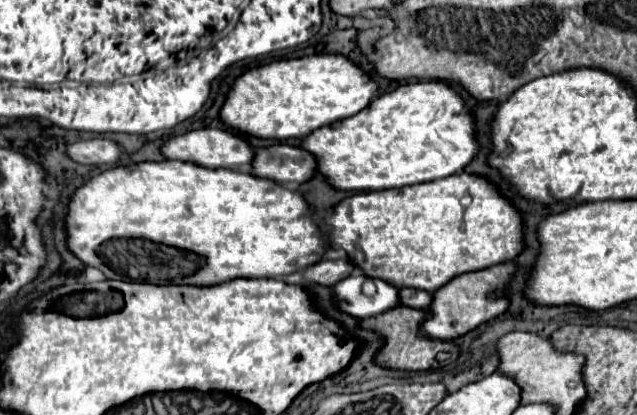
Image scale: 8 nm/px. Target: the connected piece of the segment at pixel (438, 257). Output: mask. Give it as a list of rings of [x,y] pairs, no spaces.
[[[458,173],[420,185],[406,185],[400,189],[356,193],[334,207],[334,215],[328,219],[328,225],[332,225],[330,247],[344,249],[366,277],[382,279],[398,289],[414,287],[430,293],[460,273],[472,273],[512,261],[526,249],[524,223],[518,207],[486,177],[468,173]]]

